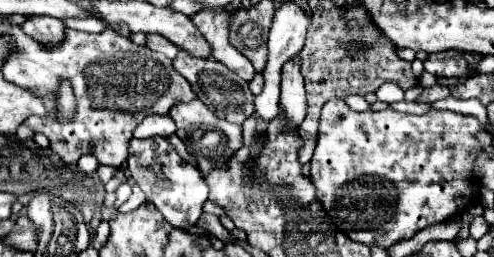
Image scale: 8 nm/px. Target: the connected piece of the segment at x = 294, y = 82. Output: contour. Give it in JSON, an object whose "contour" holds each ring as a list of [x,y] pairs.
{"contour":[[[298,55],[294,57],[294,61],[288,61],[288,65],[284,65],[280,107],[282,107],[284,119],[286,119],[282,131],[298,129],[298,125],[306,117],[306,91],[304,91],[304,77],[300,73]]]}

